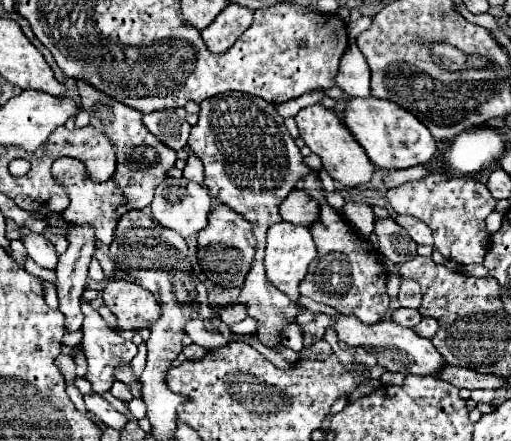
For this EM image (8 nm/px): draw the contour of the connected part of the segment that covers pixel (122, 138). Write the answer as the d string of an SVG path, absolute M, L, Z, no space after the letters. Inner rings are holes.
M77 81L77 87L79 87L79 97L81 97L81 107L89 113L91 125L95 129L101 129L101 133L107 133L107 137L111 137L115 145L117 169L115 169L113 179L121 187L125 201L127 201L127 205L119 209L119 217L131 209L145 209L153 201L155 187L167 177L167 171L175 165L177 153L169 149L167 145L163 145L161 141L157 141L157 137L147 131L147 127L141 121L143 115L137 113L135 109L121 105L119 101L103 95L101 91L87 85L85 81ZM121 175L127 175L127 177L121 177Z

